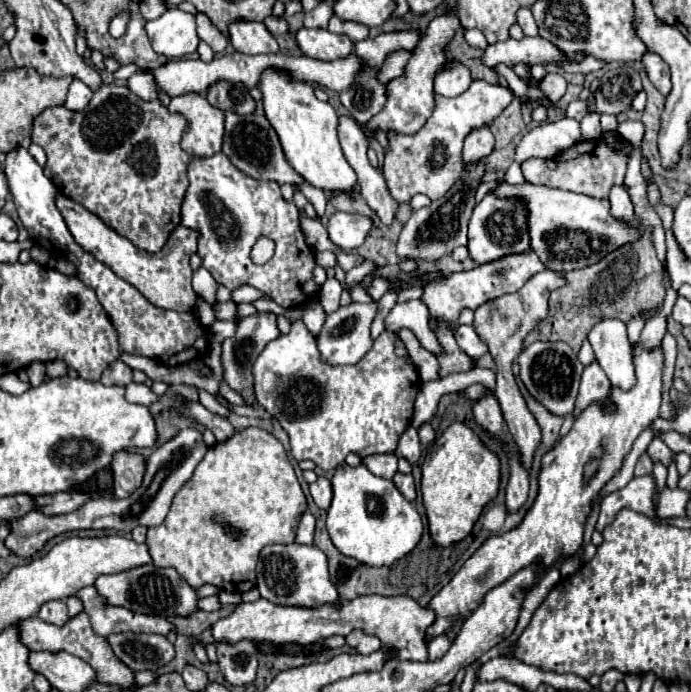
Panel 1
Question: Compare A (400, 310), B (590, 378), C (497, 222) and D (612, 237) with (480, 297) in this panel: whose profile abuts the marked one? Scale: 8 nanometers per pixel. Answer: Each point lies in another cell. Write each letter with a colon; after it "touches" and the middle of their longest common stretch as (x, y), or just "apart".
A: touches (426, 306)
B: apart
C: touches (504, 256)
D: touches (539, 257)

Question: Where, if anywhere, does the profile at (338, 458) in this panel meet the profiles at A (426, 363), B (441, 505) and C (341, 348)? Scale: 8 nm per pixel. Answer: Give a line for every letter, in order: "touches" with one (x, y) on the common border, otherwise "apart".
A: touches (416, 368)
B: apart
C: touches (340, 364)

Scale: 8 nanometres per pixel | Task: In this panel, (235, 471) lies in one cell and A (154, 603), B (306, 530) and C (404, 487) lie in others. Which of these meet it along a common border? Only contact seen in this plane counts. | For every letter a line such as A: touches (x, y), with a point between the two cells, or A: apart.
A: touches (177, 572)
B: touches (298, 524)
C: apart

